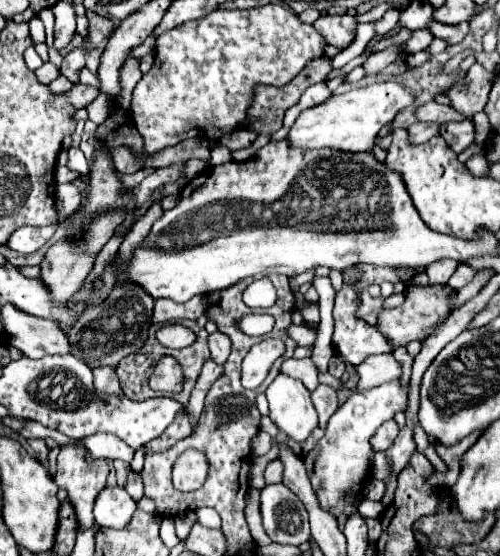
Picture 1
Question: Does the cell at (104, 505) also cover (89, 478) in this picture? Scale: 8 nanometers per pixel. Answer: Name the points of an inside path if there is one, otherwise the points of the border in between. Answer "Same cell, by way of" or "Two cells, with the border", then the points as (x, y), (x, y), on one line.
Two cells, with the border (96, 525), (95, 517), (93, 514), (94, 503), (97, 499), (97, 496), (107, 487)

